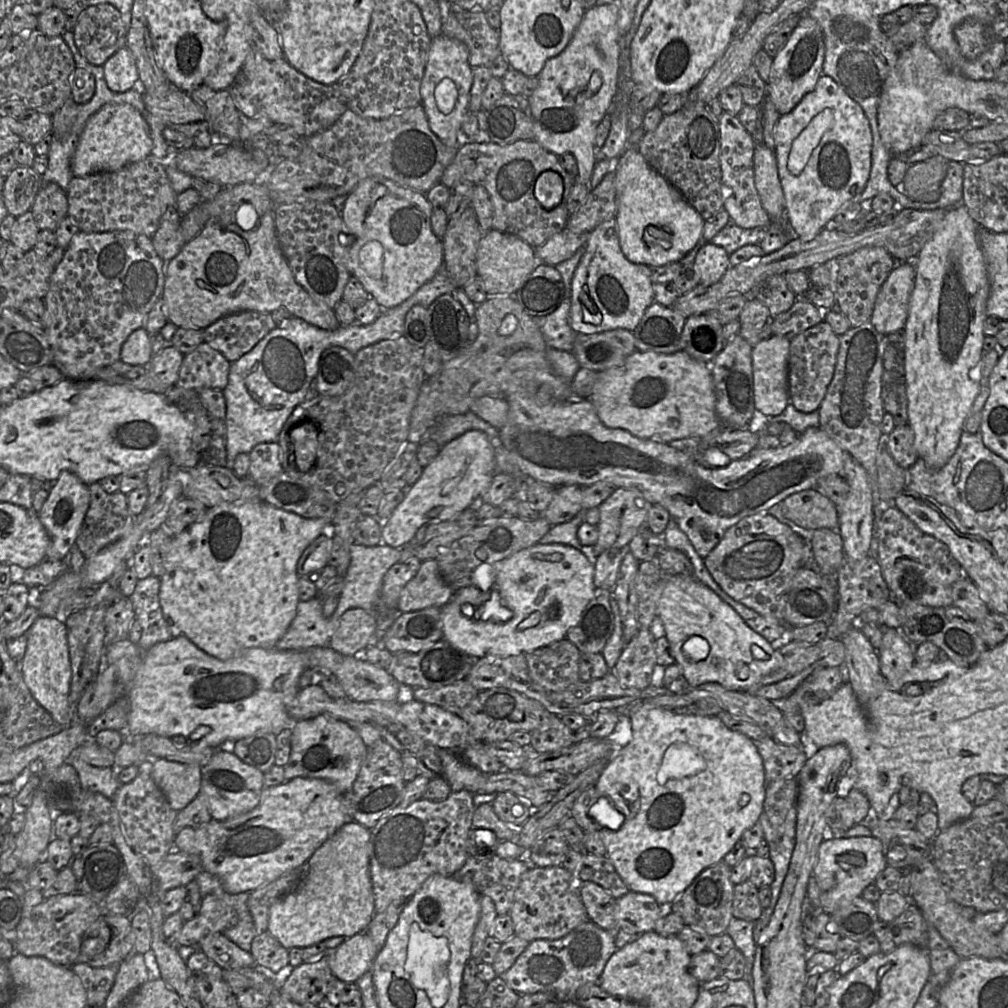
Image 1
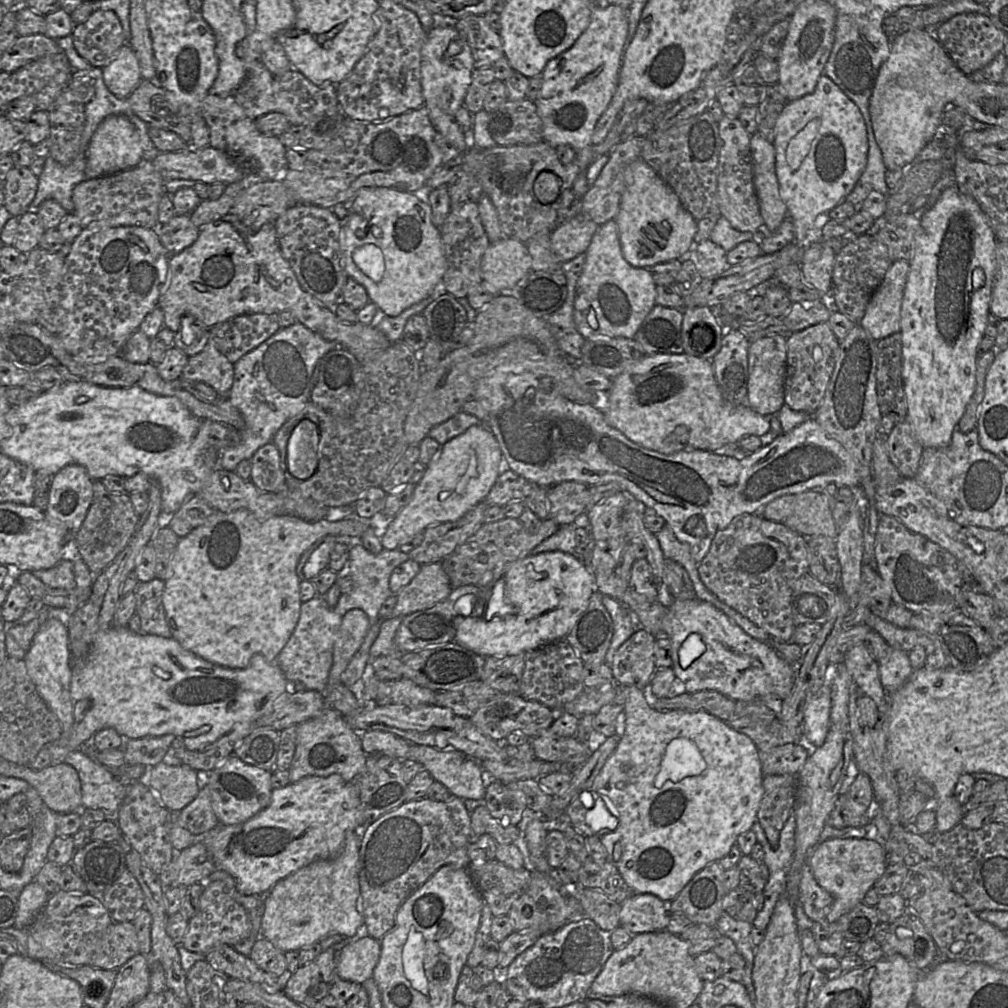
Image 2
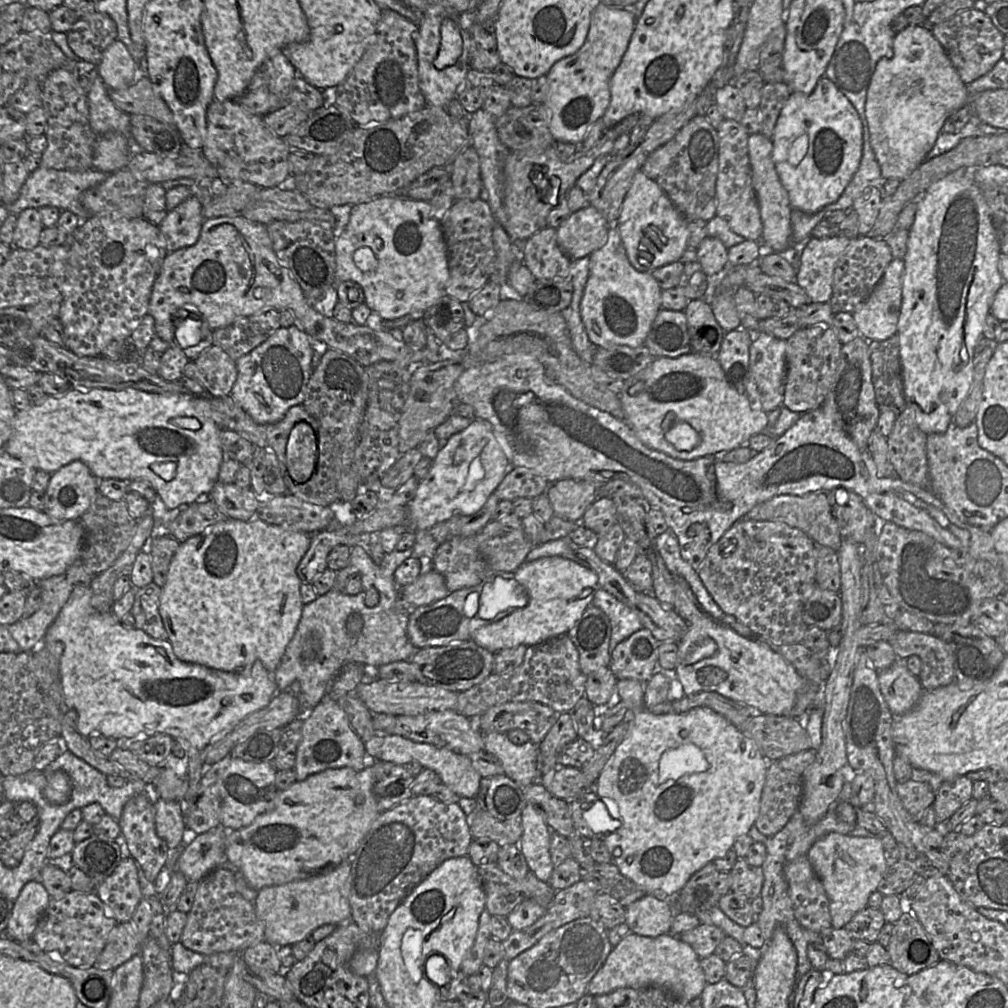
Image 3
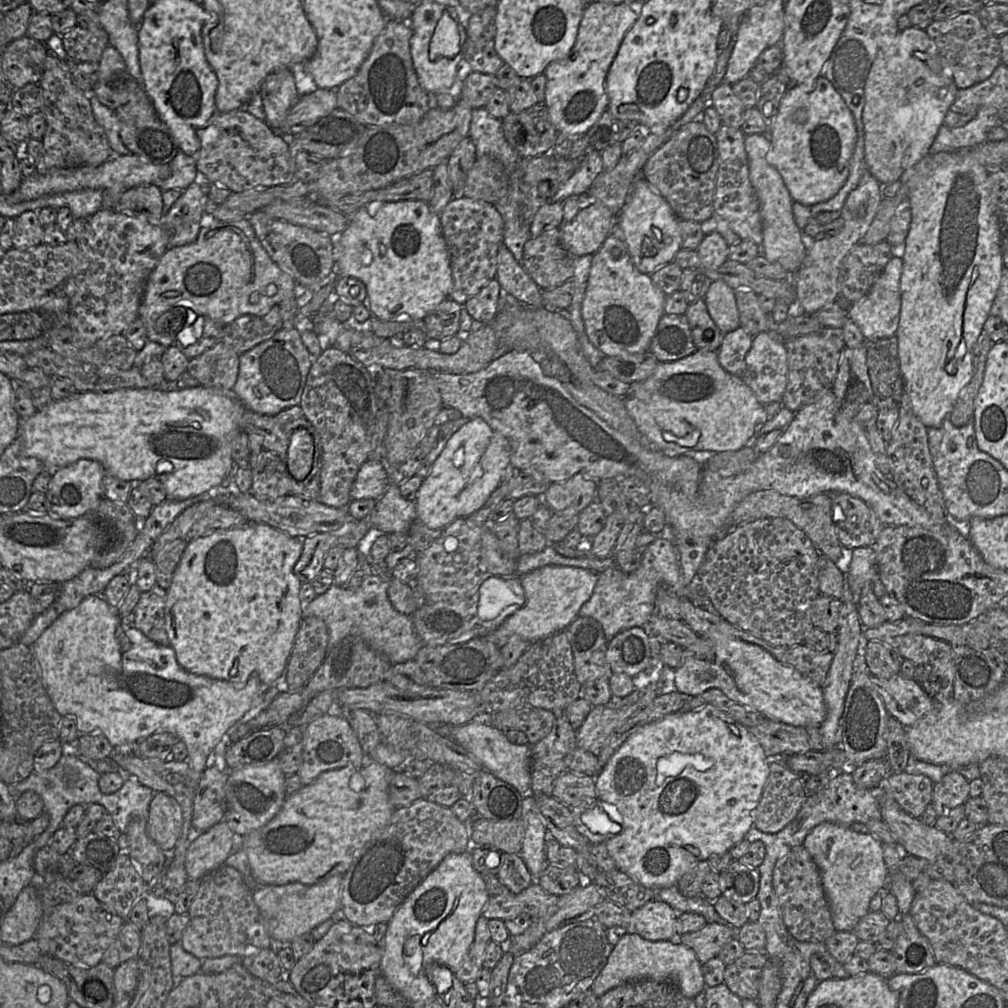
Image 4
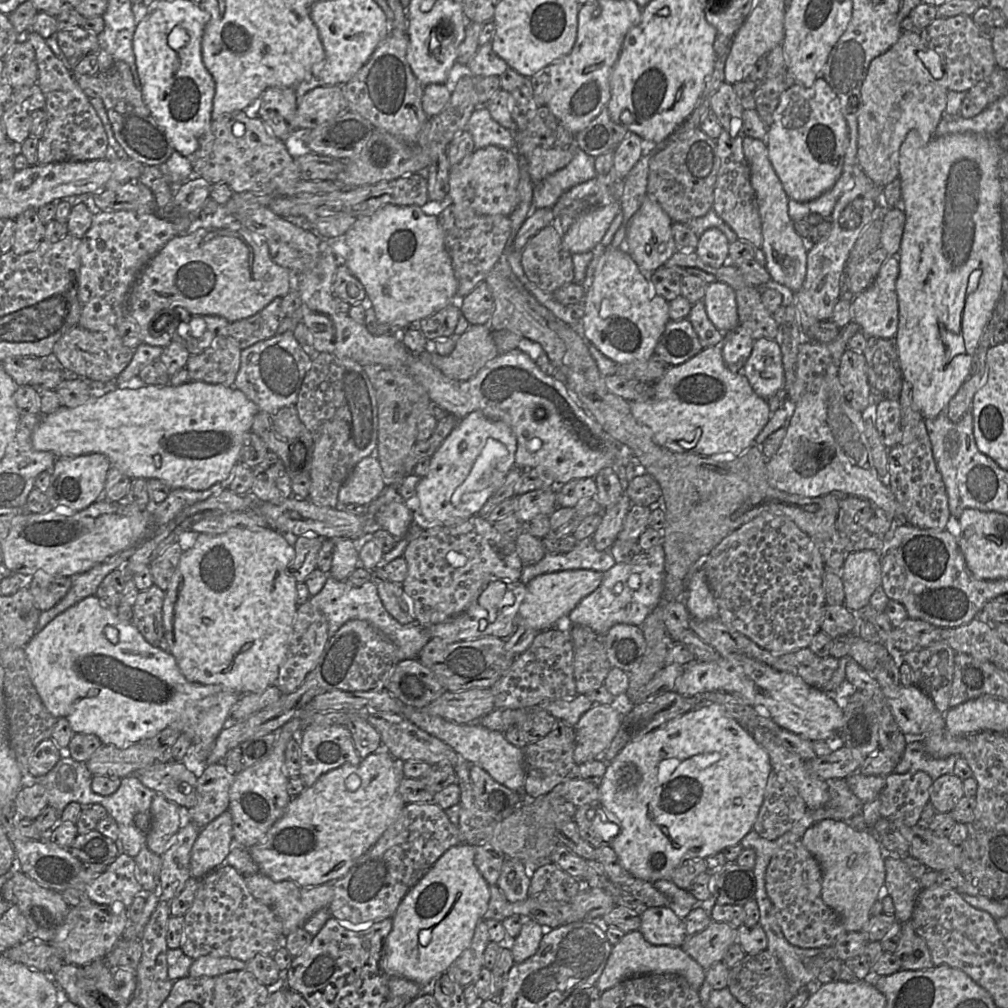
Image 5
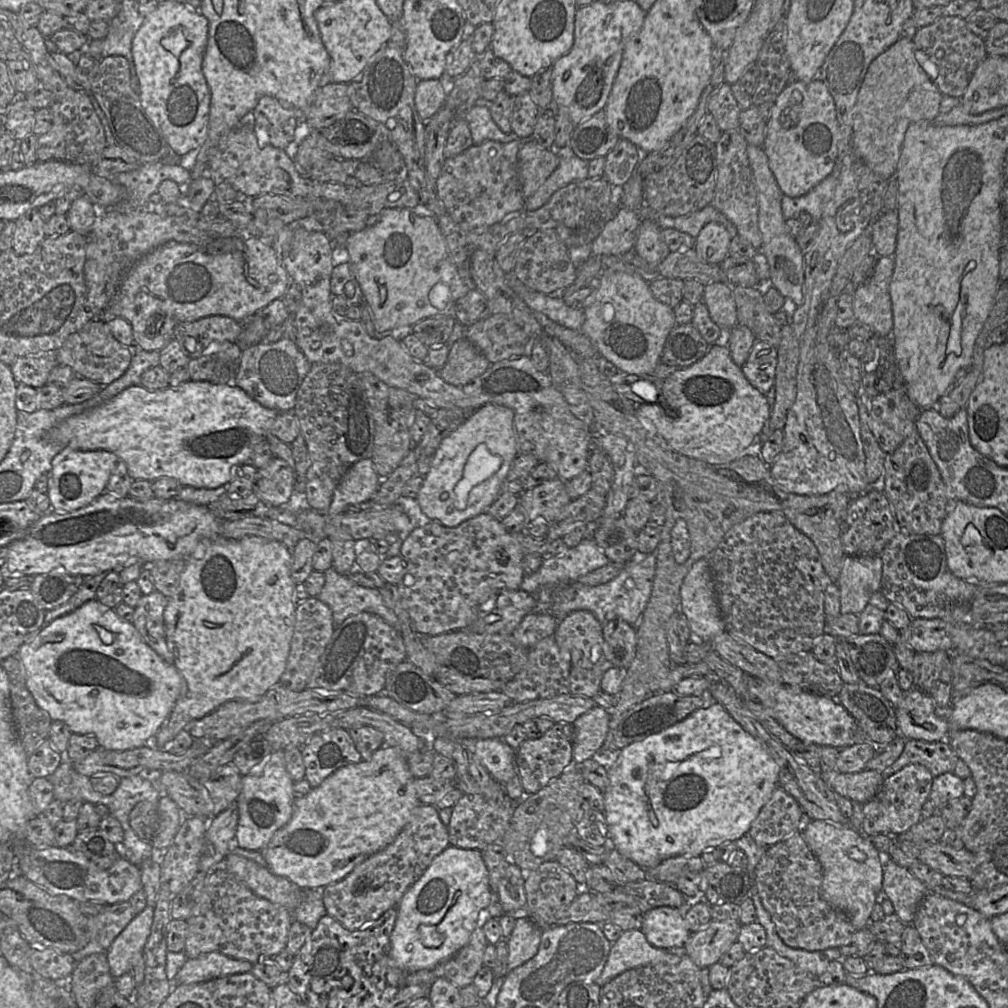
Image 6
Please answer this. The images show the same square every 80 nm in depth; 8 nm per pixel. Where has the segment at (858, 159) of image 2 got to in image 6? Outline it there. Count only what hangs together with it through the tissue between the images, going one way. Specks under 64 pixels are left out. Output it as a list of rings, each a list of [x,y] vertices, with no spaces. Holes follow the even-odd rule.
[[[814,78],[810,83],[797,80],[778,95],[766,121],[763,149],[777,184],[789,197],[800,197],[829,176],[838,155],[839,124],[834,99],[826,85]]]

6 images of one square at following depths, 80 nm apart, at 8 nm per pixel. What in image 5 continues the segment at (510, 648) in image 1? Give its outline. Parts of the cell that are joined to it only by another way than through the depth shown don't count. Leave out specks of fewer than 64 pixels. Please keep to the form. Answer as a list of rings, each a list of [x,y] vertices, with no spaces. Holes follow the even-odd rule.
[[[584,569],[536,576],[526,584],[526,595],[518,611],[517,625],[528,626],[538,632],[555,627],[584,597],[599,587],[602,578],[603,573]]]

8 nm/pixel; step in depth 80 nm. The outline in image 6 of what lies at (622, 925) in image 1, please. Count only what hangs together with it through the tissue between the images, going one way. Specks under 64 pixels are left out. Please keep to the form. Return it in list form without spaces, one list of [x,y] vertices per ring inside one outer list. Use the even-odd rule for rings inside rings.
[[[667,906],[645,912],[641,931],[649,944],[665,950],[683,950],[691,935],[682,911]]]

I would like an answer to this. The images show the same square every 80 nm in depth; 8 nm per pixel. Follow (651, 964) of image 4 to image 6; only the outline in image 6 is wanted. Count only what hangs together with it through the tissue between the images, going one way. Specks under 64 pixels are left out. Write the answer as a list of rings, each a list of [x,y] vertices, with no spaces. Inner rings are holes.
[[[641,929],[623,931],[612,943],[607,962],[596,983],[602,987],[629,969],[658,963],[668,952],[649,944]]]

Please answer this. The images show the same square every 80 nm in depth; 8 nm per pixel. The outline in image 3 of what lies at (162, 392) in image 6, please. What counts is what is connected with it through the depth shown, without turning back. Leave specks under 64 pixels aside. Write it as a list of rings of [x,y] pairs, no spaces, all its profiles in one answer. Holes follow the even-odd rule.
[[[132,387],[112,390],[104,388],[92,388],[90,390],[79,390],[70,388],[61,396],[50,396],[39,405],[31,405],[28,409],[16,411],[13,430],[10,438],[4,445],[4,449],[13,457],[25,462],[27,465],[36,469],[44,470],[50,474],[56,472],[61,467],[75,460],[83,461],[91,470],[93,475],[101,480],[107,478],[119,479],[130,482],[137,479],[149,481],[158,494],[158,504],[164,509],[172,510],[182,508],[198,501],[199,498],[209,494],[215,483],[218,481],[220,466],[224,460],[224,451],[221,443],[221,428],[211,417],[211,404],[208,395],[196,396],[190,392],[184,393],[154,393],[147,392]],[[160,462],[174,462],[176,465],[175,476],[166,480],[153,471],[152,465]]]

